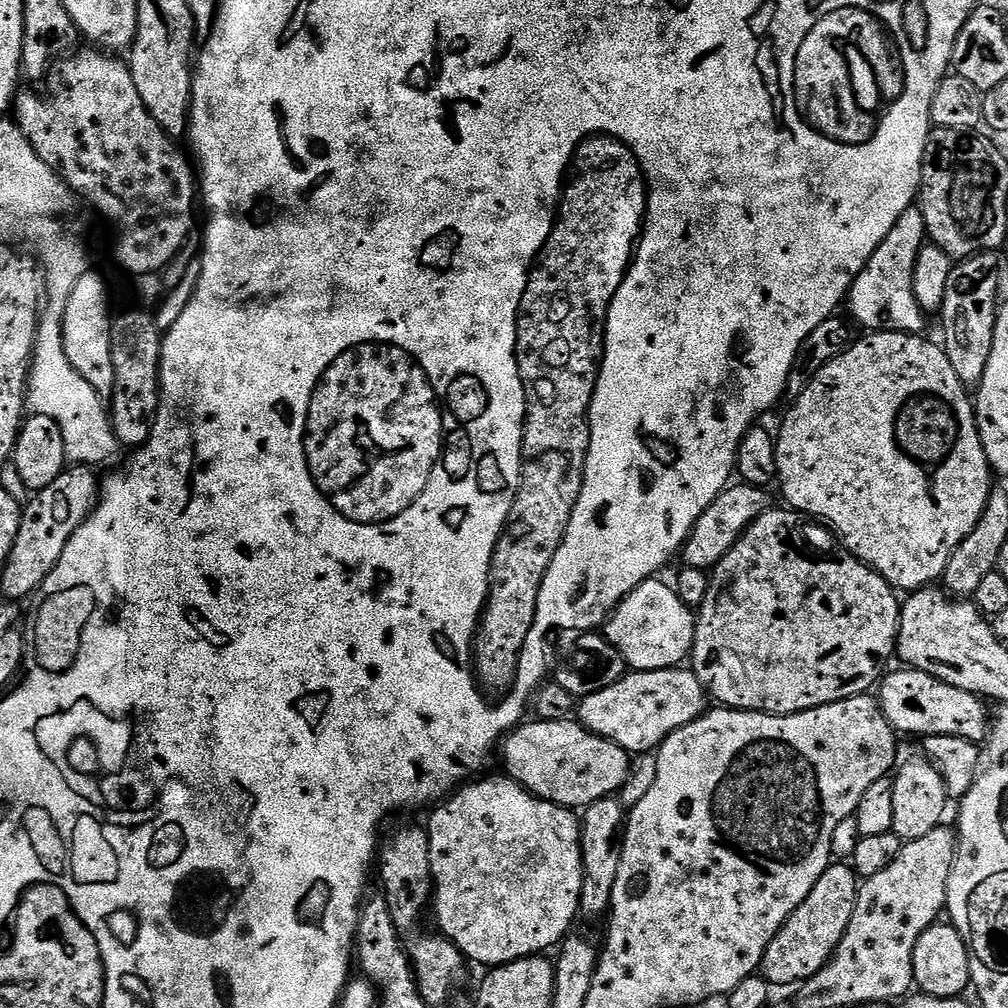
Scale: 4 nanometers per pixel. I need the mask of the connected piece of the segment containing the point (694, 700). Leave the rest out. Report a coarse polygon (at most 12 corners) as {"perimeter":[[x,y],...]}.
{"perimeter":[[687,667],[632,670],[583,697],[578,720],[630,754],[703,716]]}

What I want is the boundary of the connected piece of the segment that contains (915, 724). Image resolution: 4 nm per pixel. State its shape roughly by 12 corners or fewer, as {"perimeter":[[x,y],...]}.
{"perimeter":[[904,666],[878,688],[897,733],[987,737],[981,697]]}

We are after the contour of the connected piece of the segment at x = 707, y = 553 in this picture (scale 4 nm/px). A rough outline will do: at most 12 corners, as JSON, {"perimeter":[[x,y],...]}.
{"perimeter":[[725,488],[688,535],[689,568],[711,570],[763,512],[769,493]]}

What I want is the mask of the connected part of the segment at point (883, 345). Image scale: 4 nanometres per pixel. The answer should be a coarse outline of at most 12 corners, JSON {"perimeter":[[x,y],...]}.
{"perimeter":[[864,334],[791,401],[789,509],[911,594],[994,490],[943,347]]}

